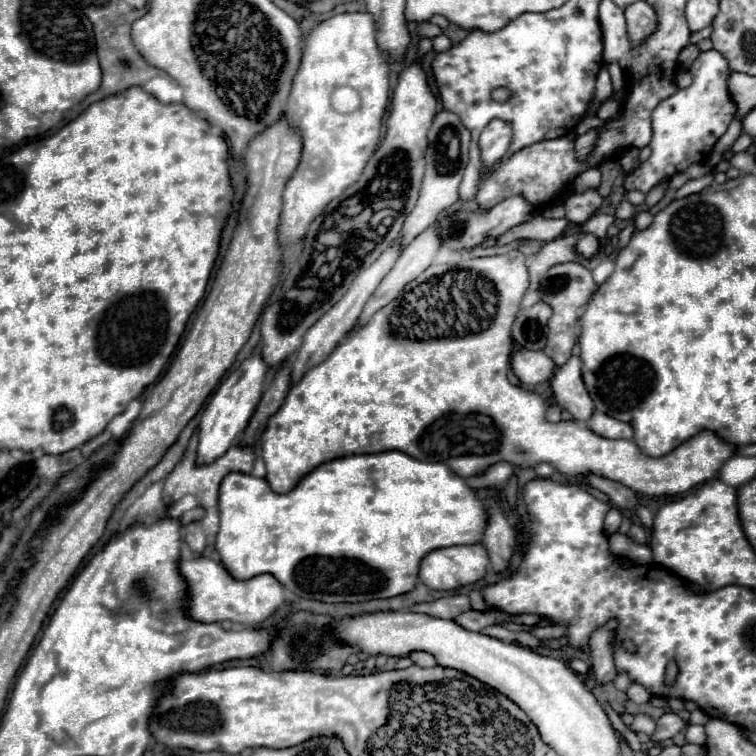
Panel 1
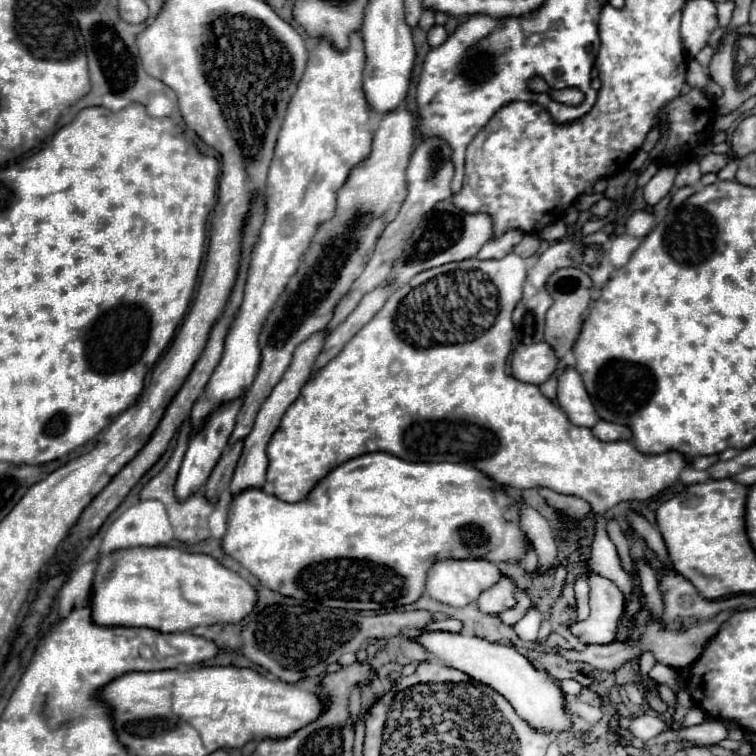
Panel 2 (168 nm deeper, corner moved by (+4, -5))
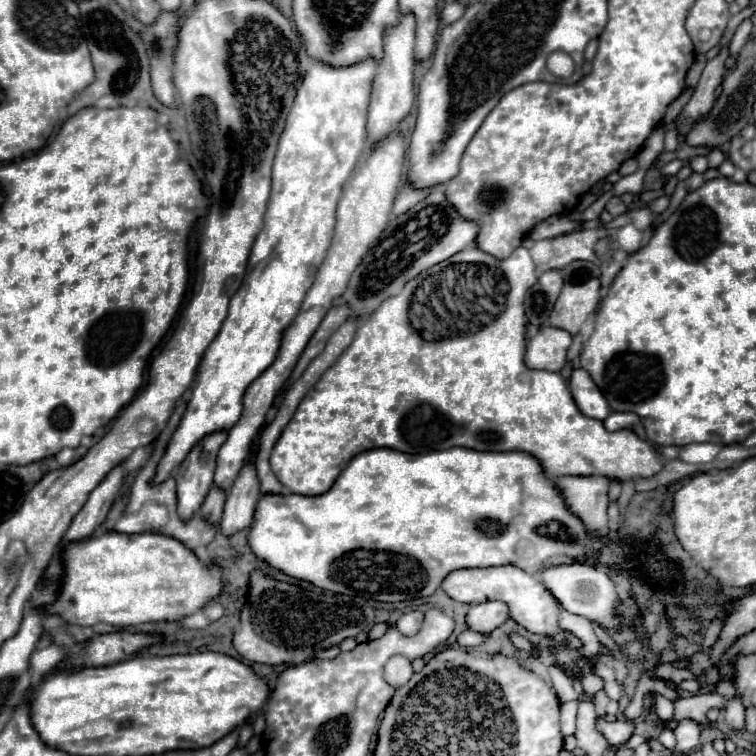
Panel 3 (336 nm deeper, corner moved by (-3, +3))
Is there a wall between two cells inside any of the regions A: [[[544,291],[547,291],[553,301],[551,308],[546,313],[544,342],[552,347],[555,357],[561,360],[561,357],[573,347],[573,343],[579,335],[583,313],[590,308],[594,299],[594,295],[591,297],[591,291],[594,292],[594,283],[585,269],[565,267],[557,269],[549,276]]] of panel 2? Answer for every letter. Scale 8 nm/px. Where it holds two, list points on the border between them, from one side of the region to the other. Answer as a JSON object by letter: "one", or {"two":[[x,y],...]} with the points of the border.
{"A":"one"}

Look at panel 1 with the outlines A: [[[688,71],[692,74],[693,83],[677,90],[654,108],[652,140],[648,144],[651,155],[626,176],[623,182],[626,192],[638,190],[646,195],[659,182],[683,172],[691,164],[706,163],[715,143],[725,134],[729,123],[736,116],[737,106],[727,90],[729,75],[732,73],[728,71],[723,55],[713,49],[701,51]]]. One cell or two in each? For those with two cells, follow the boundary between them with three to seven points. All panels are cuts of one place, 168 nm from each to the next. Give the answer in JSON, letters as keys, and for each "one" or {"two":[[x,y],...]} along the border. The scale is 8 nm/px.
{"A":"one"}

